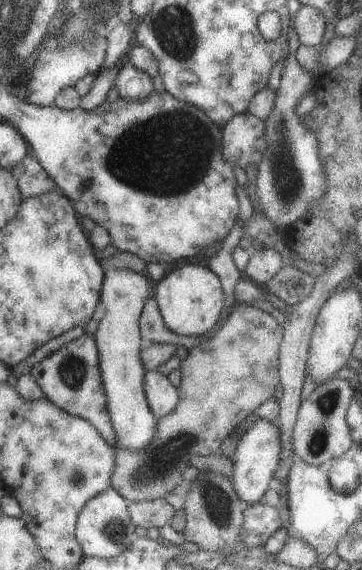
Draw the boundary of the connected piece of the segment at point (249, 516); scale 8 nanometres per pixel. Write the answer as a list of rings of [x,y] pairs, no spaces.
[[[246,505],[243,510],[239,543],[262,547],[279,527],[278,509],[268,505]]]

